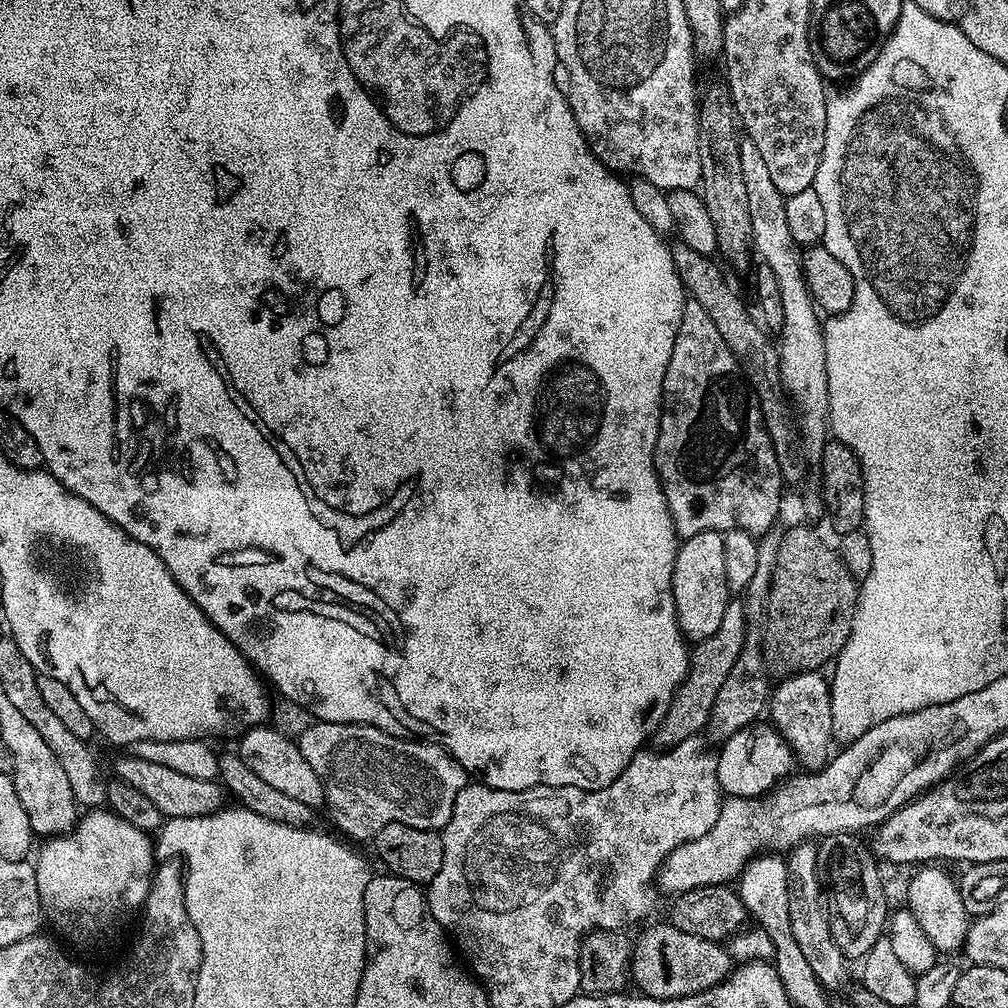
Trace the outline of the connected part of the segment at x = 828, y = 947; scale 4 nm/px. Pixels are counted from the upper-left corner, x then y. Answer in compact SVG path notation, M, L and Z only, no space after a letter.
M801 842L791 849L790 855L787 857L788 917L794 942L798 942L798 947L802 949L802 955L806 958L806 962L810 962L810 970L814 970L818 982L824 985L825 989L833 990L832 988L843 986L844 979L848 976L849 961L832 937L820 887L820 875L816 869L816 849L815 843Z

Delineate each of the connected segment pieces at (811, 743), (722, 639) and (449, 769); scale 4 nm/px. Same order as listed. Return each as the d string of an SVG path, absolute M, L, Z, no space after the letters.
M816 670L793 672L785 675L780 685L770 692L771 723L777 732L783 736L792 755L798 761L801 769L815 774L828 763L830 751L828 743L833 743L832 734L832 690L827 679L820 677Z
M740 598L729 599L726 606L726 614L722 614L722 622L710 638L699 641L691 649L688 662L688 673L684 675L684 681L676 687L676 693L672 695L670 710L666 710L664 720L654 733L661 749L673 748L680 740L703 733L708 727L708 719L714 710L714 698L718 698L718 690L722 690L722 682L726 682L726 674L734 662L738 662L738 654L742 652L744 639L746 638L746 614L744 613L744 601Z
M312 722L312 725L305 730L301 736L298 736L300 753L302 758L306 758L306 762L310 762L310 770L314 770L314 774L318 774L318 778L324 787L324 804L328 812L332 815L332 820L345 832L345 837L353 836L356 840L371 841L372 837L378 834L378 830L382 830L382 826L387 824L405 824L406 826L414 826L415 828L430 828L433 830L443 829L444 825L452 818L452 810L454 802L460 791L470 783L470 777L450 753L439 744L425 742L422 740L409 740L402 736L391 736L382 730L378 730L369 724L335 724L334 722Z

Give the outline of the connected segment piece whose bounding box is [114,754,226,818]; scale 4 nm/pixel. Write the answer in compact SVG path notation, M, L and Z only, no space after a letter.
M131 754L117 758L114 776L115 779L135 786L145 798L150 798L150 802L154 802L154 806L158 806L158 810L165 818L209 816L211 812L221 811L222 805L225 803L225 801L223 802L224 796L226 797L225 789L216 780L190 778L178 770L169 770L167 766L146 762L146 758L138 758Z

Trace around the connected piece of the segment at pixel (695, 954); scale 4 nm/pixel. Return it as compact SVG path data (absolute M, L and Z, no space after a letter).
M671 922L652 924L632 944L632 963L630 965L630 980L637 984L639 991L655 1000L673 1000L690 994L698 994L702 990L720 984L728 977L734 967L732 955L728 953L723 943L706 938L698 938L698 934L682 934Z

